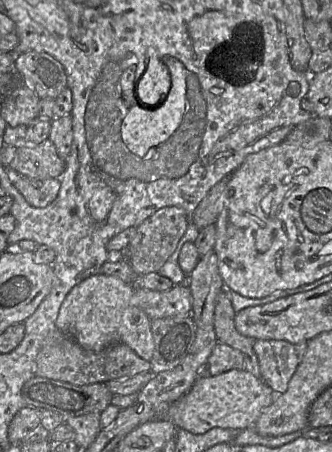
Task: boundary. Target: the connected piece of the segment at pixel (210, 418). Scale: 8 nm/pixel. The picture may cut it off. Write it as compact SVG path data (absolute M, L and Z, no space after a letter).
M232 369L215 376L199 376L192 387L168 408L167 419L179 429L203 434L213 427L244 430L254 426L262 410L269 406L276 393L246 370Z

